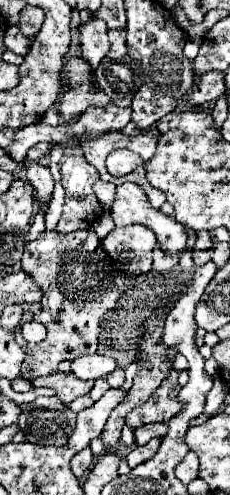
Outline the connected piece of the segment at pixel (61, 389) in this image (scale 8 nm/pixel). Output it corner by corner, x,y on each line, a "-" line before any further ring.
72,372
70,374
50,374
50,376
41,376
31,381
34,387
48,387
54,388
58,398
64,404
70,404
72,400
76,400
78,396
84,396
90,392
92,382
82,382
80,378
76,378

